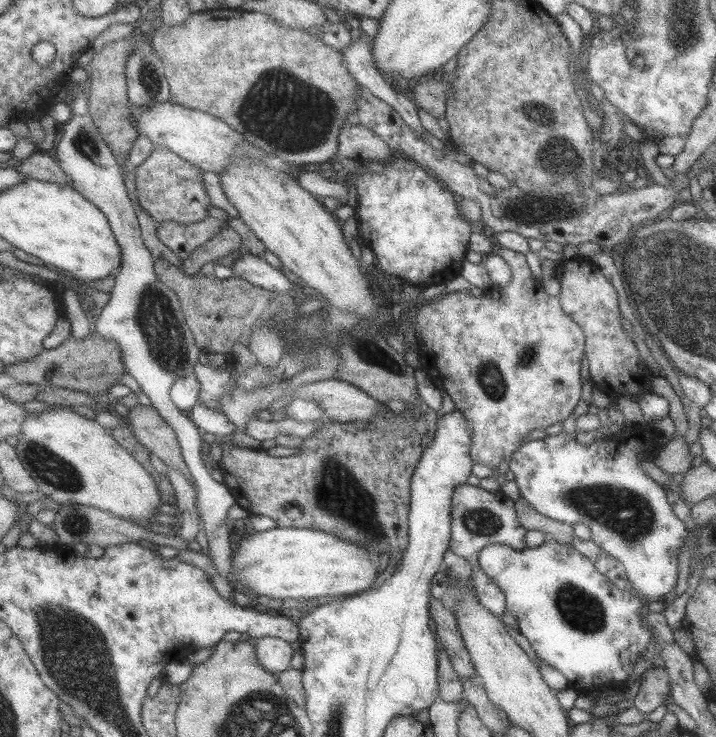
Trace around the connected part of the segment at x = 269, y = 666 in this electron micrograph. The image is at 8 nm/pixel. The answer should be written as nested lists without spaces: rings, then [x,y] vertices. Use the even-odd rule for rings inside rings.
[[[271,636],[255,639],[254,655],[265,672],[278,674],[289,668],[293,652],[286,641]]]

